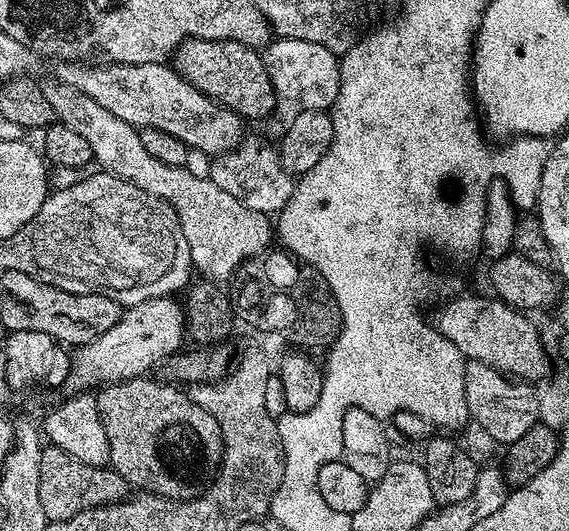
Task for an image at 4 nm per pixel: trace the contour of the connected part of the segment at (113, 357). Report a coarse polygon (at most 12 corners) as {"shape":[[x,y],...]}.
{"shape":[[174,295],[76,347],[72,389],[137,380],[185,341]]}

